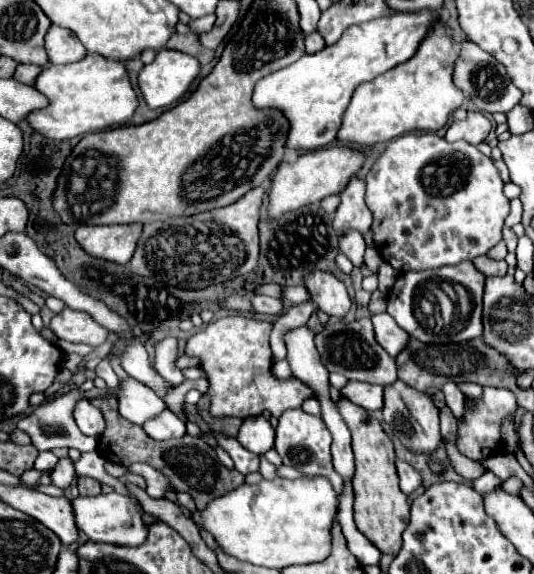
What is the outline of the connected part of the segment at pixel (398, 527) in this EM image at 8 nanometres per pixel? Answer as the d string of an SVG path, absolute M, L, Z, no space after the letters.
M341 399L337 407L353 437L355 525L381 553L397 555L397 551L401 549L401 533L405 531L407 521L409 521L409 503L407 503L407 495L399 489L393 443L381 429L379 421L369 419L369 413L365 409L353 403L347 403L345 399Z

